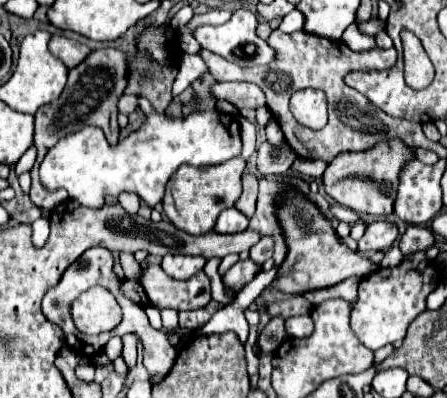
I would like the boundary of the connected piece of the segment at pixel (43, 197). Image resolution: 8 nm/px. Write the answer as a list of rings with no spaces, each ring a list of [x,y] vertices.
[[[103,48],[91,52],[79,68],[69,70],[69,80],[65,84],[65,90],[61,92],[59,100],[53,100],[51,104],[45,104],[35,114],[35,148],[37,148],[37,160],[31,168],[31,202],[39,208],[45,208],[53,212],[63,200],[69,200],[67,192],[47,192],[43,190],[39,182],[39,164],[45,158],[45,154],[63,138],[69,134],[79,132],[83,126],[99,126],[105,132],[105,138],[111,146],[119,142],[119,126],[117,126],[117,100],[123,94],[127,86],[127,60],[125,54],[113,48]]]

